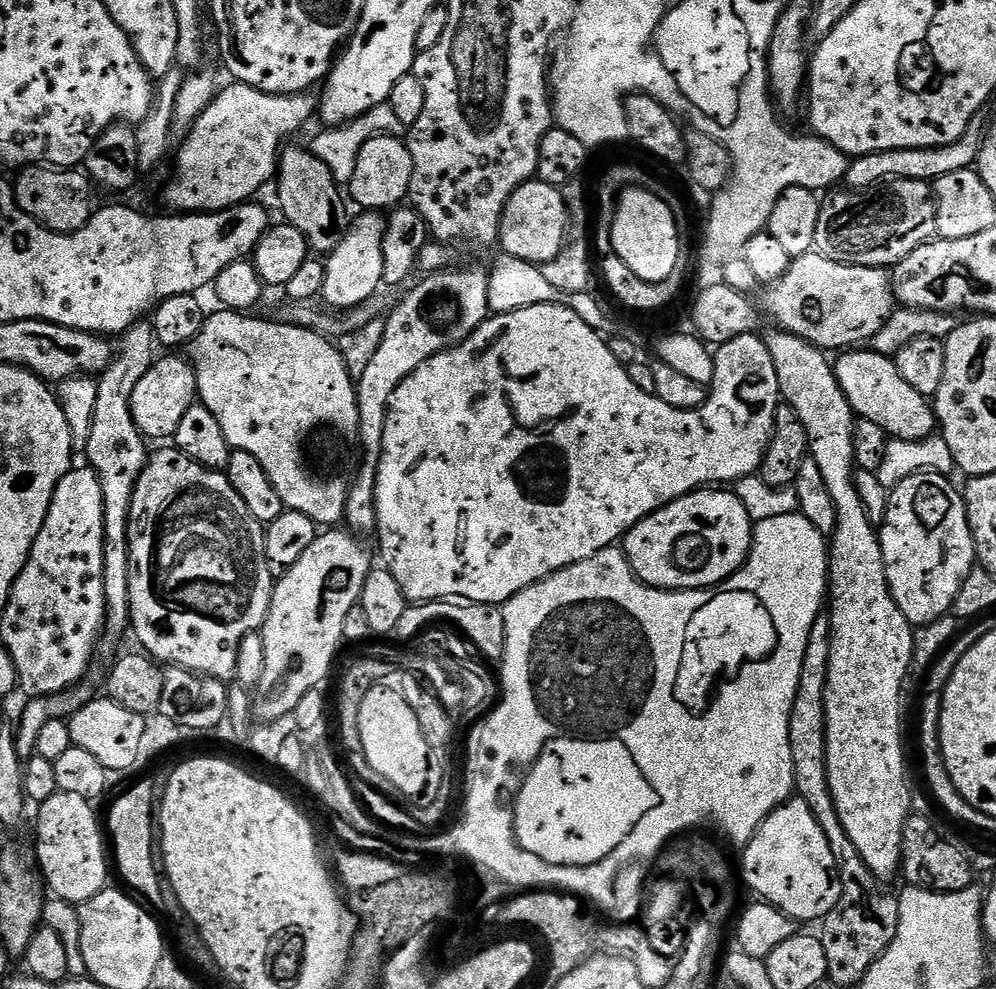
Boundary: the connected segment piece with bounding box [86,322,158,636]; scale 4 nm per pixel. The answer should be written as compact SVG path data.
M141 322L119 337L111 366L100 373L96 380L98 402L94 402L94 422L90 426L86 464L98 474L98 482L102 482L102 506L106 506L102 562L102 582L106 582L104 632L112 636L120 636L124 631L127 633L132 623L128 537L130 506L134 502L134 490L138 486L138 478L148 465L150 455L149 441L134 422L134 414L130 410L130 398L138 382L142 382L146 370L152 368L157 356L156 335L152 332L151 323Z

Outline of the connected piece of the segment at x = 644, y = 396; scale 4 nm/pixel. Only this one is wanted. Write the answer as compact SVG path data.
M566 303L534 305L512 313L492 314L480 323L470 338L422 362L422 366L418 366L418 370L414 370L414 374L407 376L398 390L394 390L388 403L380 462L374 468L375 535L380 536L383 563L401 586L408 602L452 602L459 598L469 604L503 606L510 598L514 598L514 594L534 586L539 580L574 566L598 554L603 548L613 547L629 528L651 512L658 511L664 504L691 492L699 492L705 486L732 486L735 480L755 477L759 473L768 443L773 437L774 418L782 403L774 358L770 358L770 350L759 335L739 336L715 349L716 369L710 391L702 407L694 410L666 406L666 402L659 400L653 393L638 390L638 386L630 382L627 367L614 358L609 341L603 338L599 331L588 326Z

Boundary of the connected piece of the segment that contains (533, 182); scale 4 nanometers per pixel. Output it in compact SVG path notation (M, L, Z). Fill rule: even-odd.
M533 178L528 183L518 186L518 190L514 190L514 194L506 202L500 219L498 244L506 255L543 266L549 264L560 253L564 237L567 235L568 207L564 204L563 191L543 184L539 178Z

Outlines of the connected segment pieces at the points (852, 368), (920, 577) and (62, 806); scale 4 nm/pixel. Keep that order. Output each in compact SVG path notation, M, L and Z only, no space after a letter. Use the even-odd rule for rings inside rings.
M864 350L845 351L841 355L844 357L840 361L837 359L834 364L836 377L850 402L853 413L861 420L869 420L882 426L882 430L894 440L924 440L933 435L937 431L938 421L929 397L918 394L918 390L914 390L914 386L906 383L902 374L898 374L898 366L893 357L883 356L871 350L860 351Z
M933 472L906 478L891 489L884 525L878 529L892 597L913 626L949 615L962 582L978 564L964 498L952 482Z
M59 791L42 805L36 816L34 851L42 879L53 897L77 906L85 904L91 896L97 896L109 883L110 856L105 841L104 844L100 841L102 820L92 816L92 808L93 801Z

